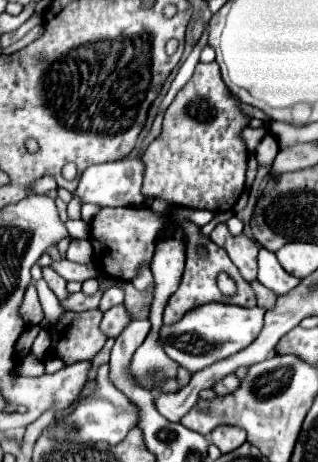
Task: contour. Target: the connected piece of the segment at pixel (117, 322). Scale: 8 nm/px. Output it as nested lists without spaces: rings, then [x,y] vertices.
[[[121,304],[121,306],[115,306],[115,308],[111,308],[111,310],[107,310],[107,312],[103,314],[101,332],[103,332],[105,336],[115,338],[115,336],[119,336],[119,332],[125,328],[125,324],[129,324],[129,314],[127,314],[125,306]]]

